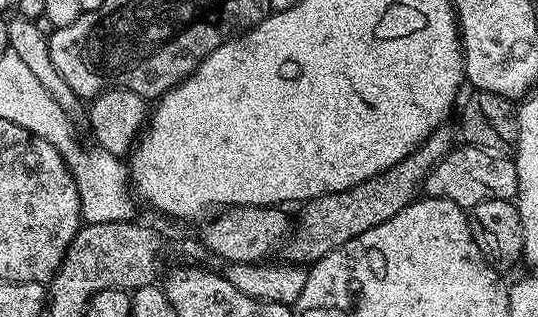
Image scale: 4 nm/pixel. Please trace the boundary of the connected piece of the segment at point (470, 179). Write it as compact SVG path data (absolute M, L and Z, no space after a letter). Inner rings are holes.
M469 145L453 146L451 153L426 177L422 188L423 194L430 199L449 199L454 205L471 209L478 201L495 199L515 200L518 189L516 160L507 154L496 154L482 148Z

